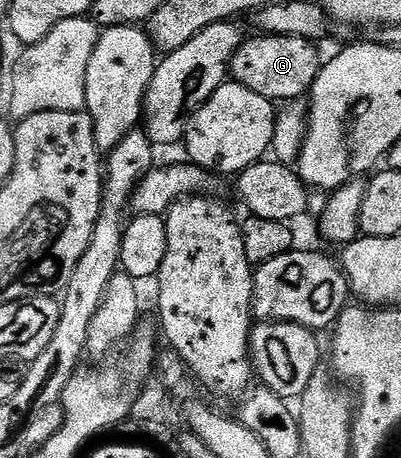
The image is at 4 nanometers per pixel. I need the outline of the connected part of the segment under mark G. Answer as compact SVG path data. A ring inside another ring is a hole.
M264 34L254 37L248 37L237 48L229 67L230 77L257 92L257 96L265 96L276 104L291 104L299 100L302 94L303 97L310 95L311 85L319 75L320 47L301 36Z

